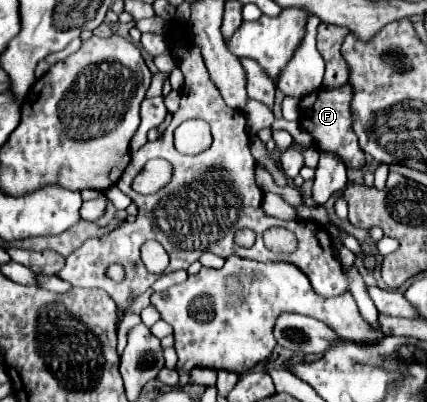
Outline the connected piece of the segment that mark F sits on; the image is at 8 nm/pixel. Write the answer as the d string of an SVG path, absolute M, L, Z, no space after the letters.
M342 85L338 89L320 87L318 91L312 91L310 95L302 97L300 99L300 127L312 135L314 147L318 151L338 155L346 163L348 169L362 169L366 159L352 129L352 113L350 113L352 91L354 89L350 85Z

